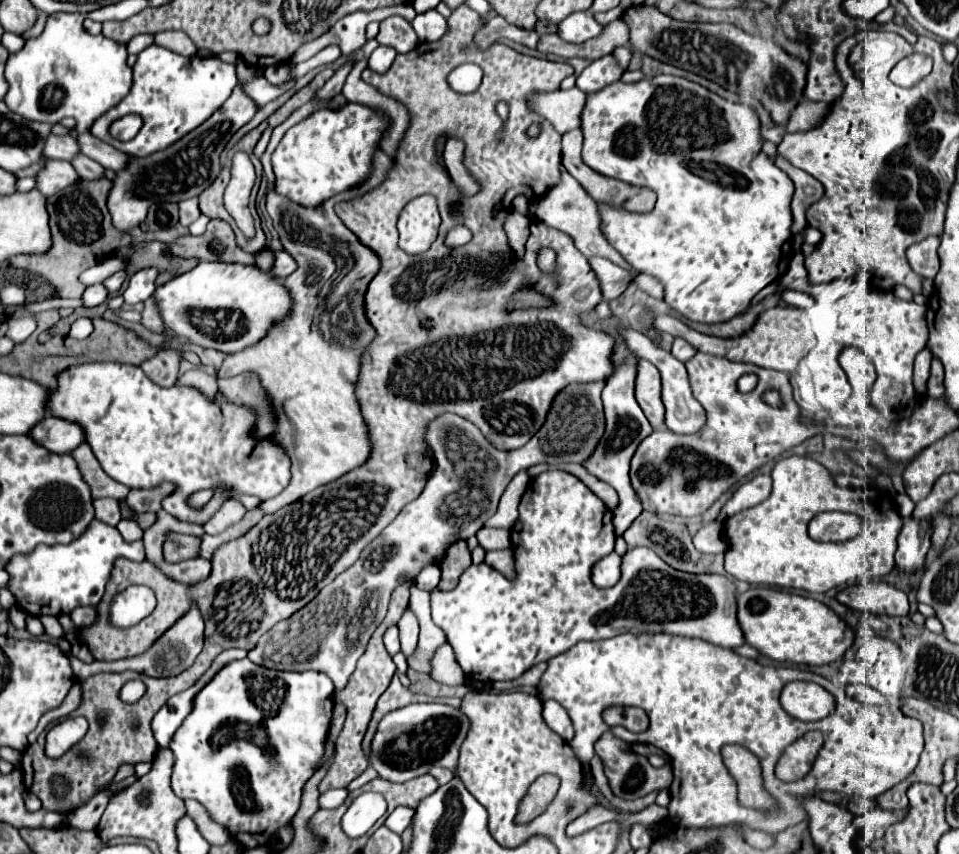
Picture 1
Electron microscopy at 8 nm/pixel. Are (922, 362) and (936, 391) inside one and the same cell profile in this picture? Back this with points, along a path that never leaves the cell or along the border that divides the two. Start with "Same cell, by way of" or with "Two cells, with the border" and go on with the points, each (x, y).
Two cells, with the border (923, 395), (926, 389), (927, 380), (929, 378), (930, 364), (934, 356)

